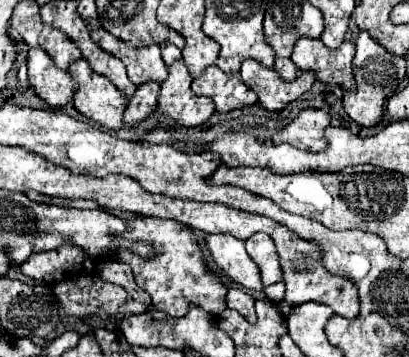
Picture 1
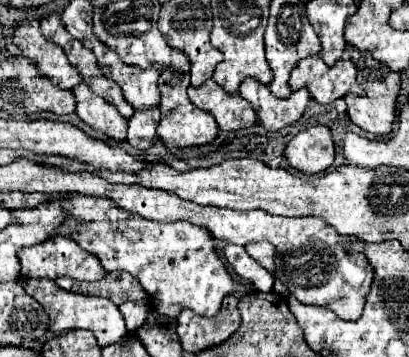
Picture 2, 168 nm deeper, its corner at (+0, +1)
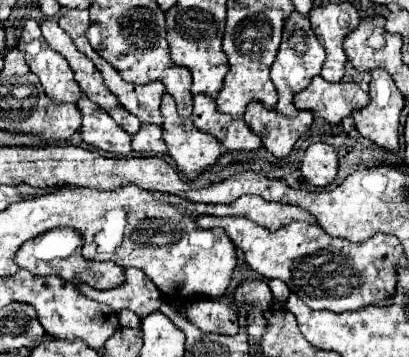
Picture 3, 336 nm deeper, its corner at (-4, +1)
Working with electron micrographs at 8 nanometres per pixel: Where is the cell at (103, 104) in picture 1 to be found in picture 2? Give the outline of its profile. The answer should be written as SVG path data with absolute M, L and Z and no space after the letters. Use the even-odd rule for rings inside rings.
M78 84L72 88L76 96L76 114L80 120L90 124L92 128L104 132L112 140L124 140L126 138L126 118L102 96L94 94L88 84Z

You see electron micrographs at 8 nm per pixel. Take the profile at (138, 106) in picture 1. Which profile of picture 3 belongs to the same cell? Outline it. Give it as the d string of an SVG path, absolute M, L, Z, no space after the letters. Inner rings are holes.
M142 124L138 134L132 138L132 150L134 152L146 152L146 154L166 154L166 144L162 138L162 128L152 124Z

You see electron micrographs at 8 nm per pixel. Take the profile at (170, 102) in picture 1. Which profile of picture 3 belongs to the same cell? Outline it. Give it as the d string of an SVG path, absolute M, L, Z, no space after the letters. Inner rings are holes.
M166 94L162 98L162 116L164 116L164 142L168 146L168 154L172 156L172 160L176 162L178 170L188 178L188 180L196 180L208 166L216 164L216 160L220 158L222 150L220 150L220 144L216 144L216 138L196 130L196 126L192 126L192 120L190 118L182 118L178 112L176 112L176 102L170 94Z

